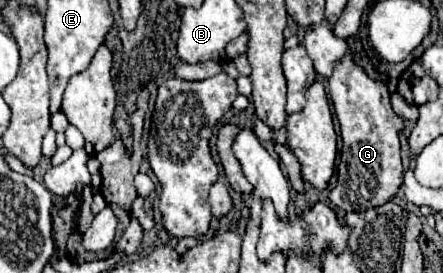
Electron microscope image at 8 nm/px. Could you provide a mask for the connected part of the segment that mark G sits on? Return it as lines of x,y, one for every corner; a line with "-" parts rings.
345,56
339,66
335,66
333,76
329,78
329,92
333,100
335,114
341,126
341,164
337,186
329,192
329,200
345,210
359,212
381,206
389,202
401,182
403,182
403,166
401,166
401,144
399,132
403,130
403,118
399,118
391,110
391,100
387,86
383,82
371,80
353,60

